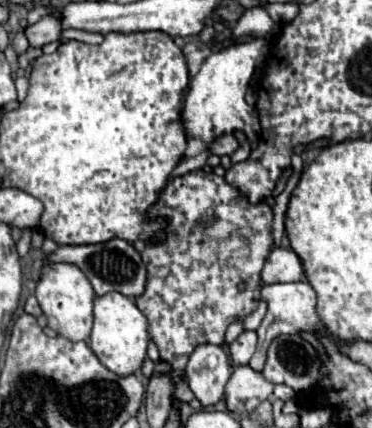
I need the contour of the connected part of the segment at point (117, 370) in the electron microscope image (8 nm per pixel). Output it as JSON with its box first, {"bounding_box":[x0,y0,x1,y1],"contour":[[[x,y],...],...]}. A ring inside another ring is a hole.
{"bounding_box":[89,293,149,377],"contour":[[[111,293],[95,299],[95,323],[93,323],[89,347],[109,371],[123,377],[137,373],[147,357],[147,345],[149,345],[147,317],[139,311],[133,299],[127,299],[125,295],[119,293]]]}

